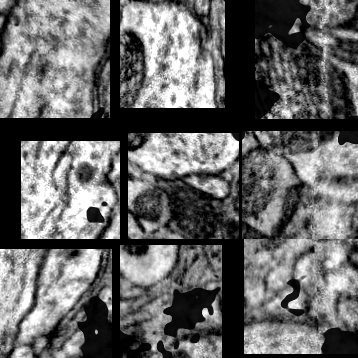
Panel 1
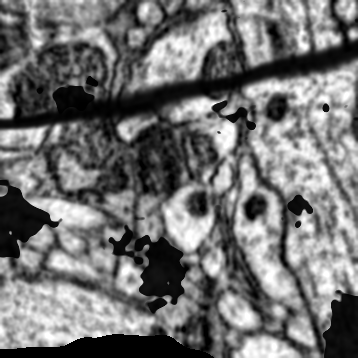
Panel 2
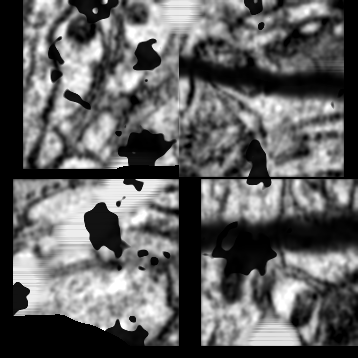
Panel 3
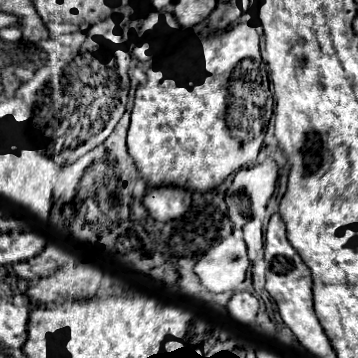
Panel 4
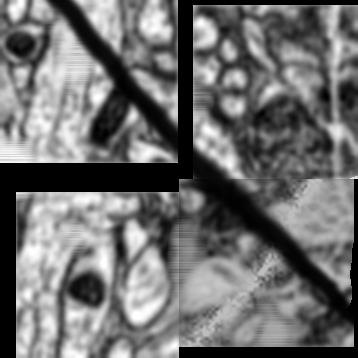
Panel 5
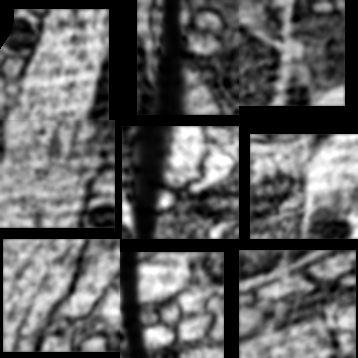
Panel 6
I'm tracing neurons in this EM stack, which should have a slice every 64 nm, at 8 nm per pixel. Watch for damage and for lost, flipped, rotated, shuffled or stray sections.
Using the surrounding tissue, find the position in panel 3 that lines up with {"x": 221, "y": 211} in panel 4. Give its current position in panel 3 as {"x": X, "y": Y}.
{"x": 323, "y": 308}

